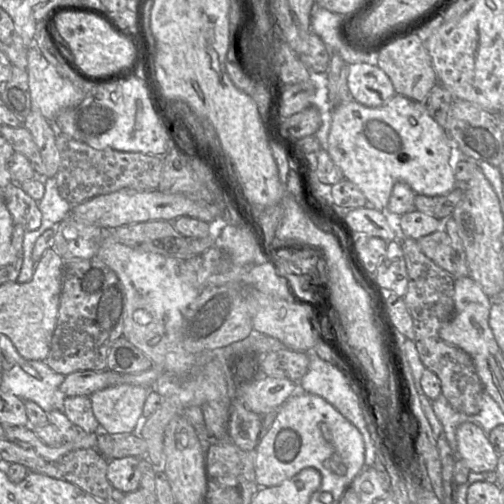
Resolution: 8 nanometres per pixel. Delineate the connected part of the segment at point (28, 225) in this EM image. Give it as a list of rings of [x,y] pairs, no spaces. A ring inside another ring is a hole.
[[[14,182],[2,189],[3,199],[15,225],[22,225],[26,231],[37,230],[42,223],[42,213],[38,202],[32,199],[19,184]]]

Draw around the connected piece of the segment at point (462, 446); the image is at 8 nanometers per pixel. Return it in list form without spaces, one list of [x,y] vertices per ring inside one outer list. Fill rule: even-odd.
[[[464,422],[456,431],[458,457],[466,461],[472,472],[487,473],[495,471],[499,454],[481,427]]]

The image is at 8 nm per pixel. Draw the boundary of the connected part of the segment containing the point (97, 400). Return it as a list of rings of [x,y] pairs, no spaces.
[[[123,384],[99,390],[90,396],[101,431],[110,435],[138,432],[149,389]]]

